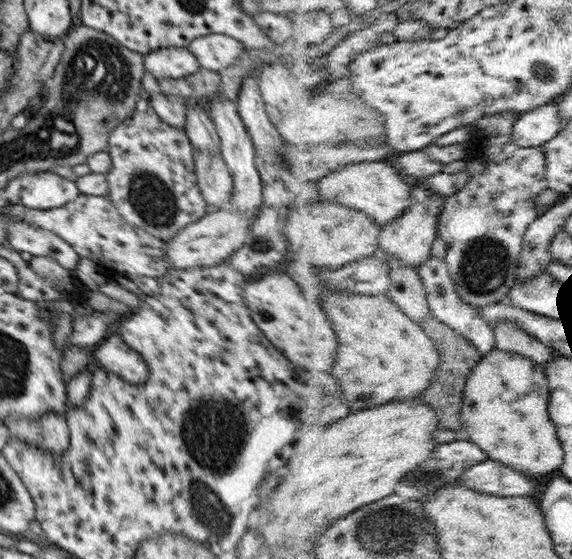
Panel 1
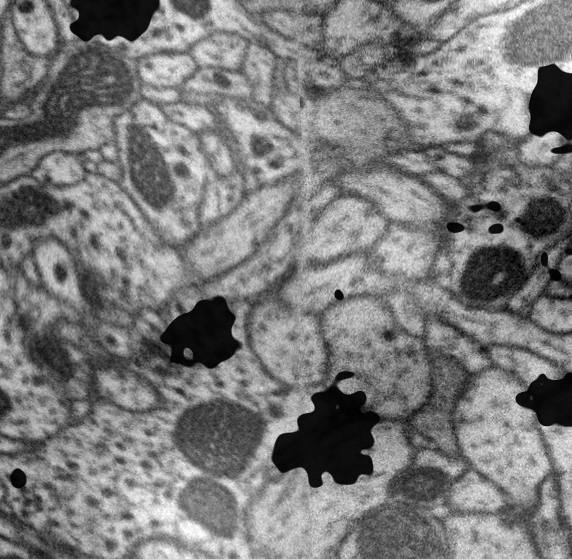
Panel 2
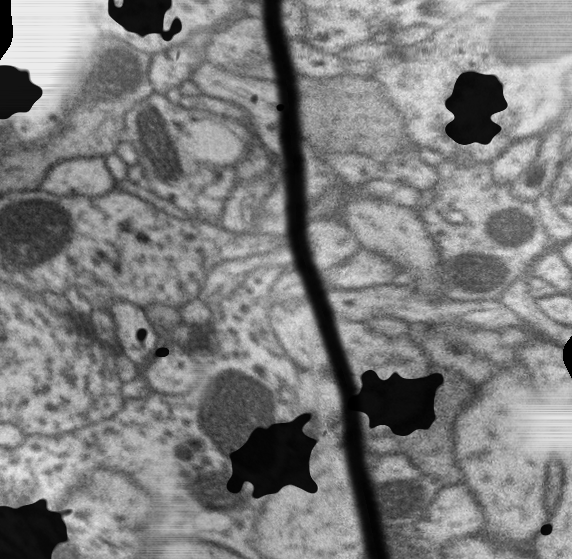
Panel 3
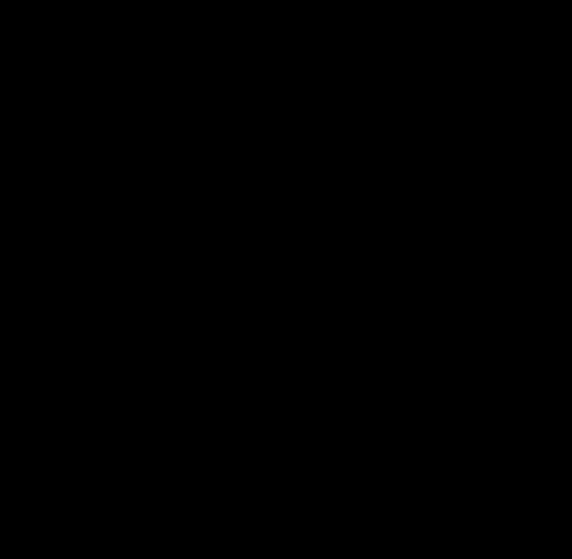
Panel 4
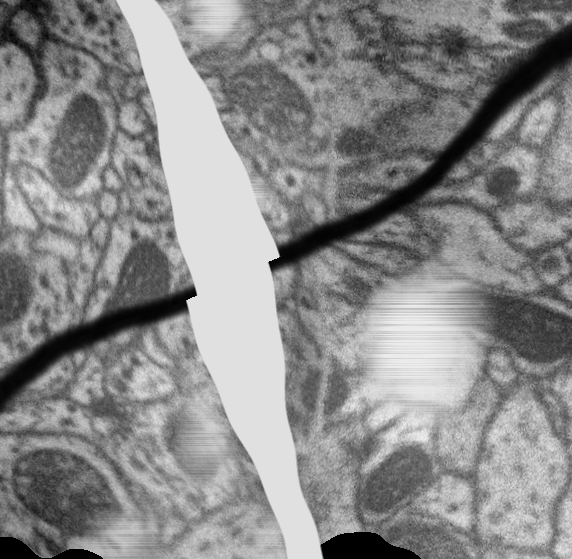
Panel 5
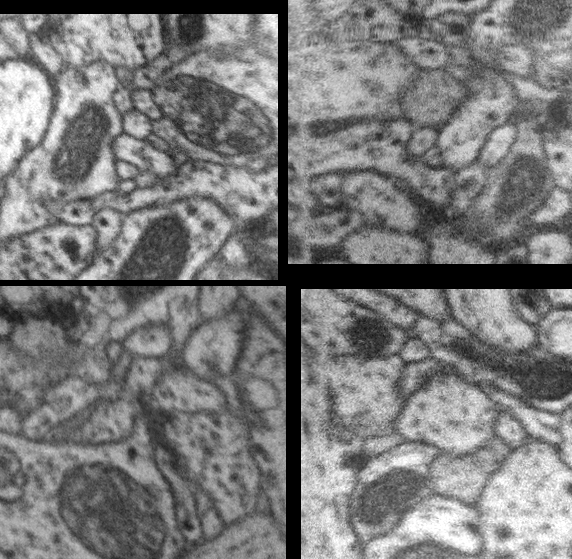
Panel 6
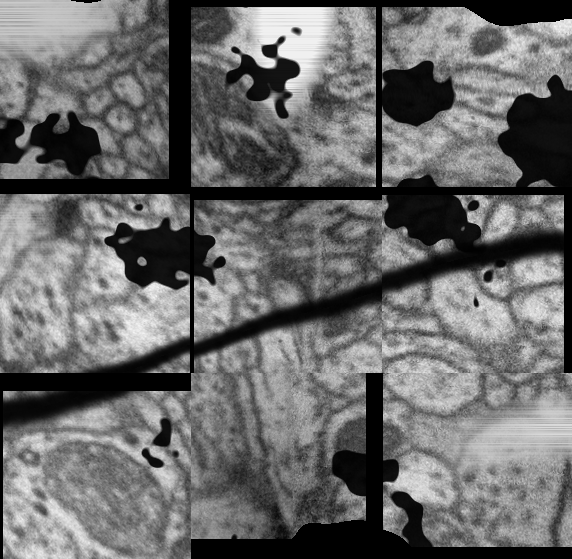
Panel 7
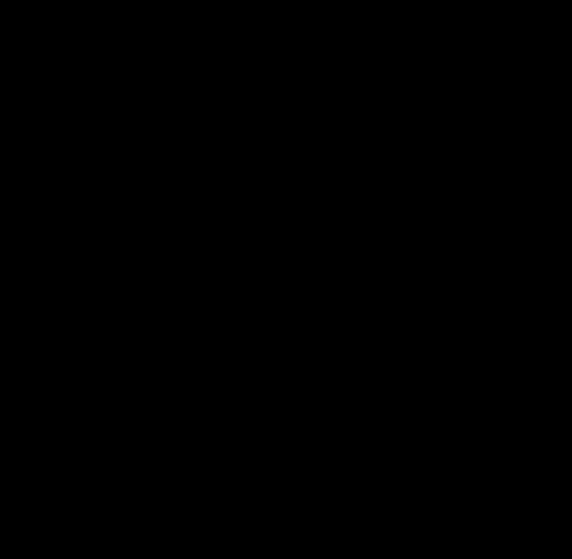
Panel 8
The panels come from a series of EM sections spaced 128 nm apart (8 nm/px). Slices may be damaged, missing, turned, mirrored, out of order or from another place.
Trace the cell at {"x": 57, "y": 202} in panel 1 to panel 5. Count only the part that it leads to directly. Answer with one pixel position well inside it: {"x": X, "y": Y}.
{"x": 45, "y": 200}

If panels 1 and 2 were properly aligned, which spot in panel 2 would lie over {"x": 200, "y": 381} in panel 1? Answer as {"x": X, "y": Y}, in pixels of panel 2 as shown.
{"x": 196, "y": 406}

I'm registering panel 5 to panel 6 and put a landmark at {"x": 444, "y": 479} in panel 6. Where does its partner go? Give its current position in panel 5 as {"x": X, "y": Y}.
{"x": 441, "y": 459}

